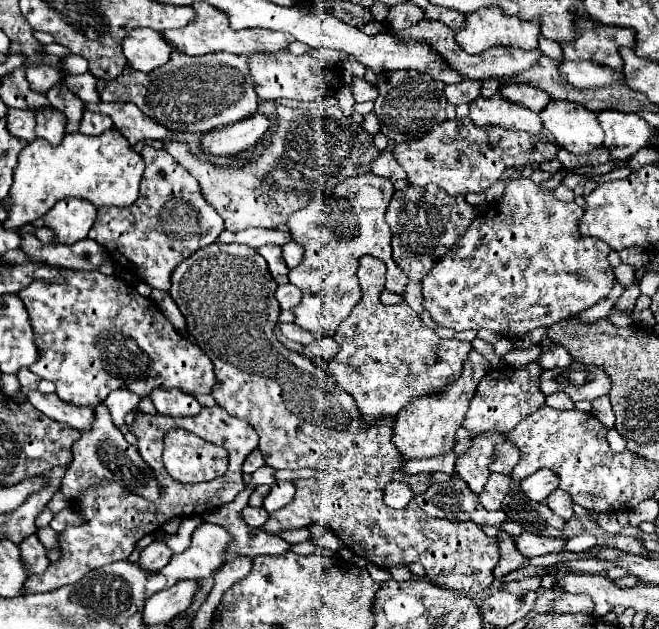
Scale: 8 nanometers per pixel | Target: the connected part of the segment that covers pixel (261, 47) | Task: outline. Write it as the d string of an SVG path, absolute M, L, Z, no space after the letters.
M194 3L192 7L196 9L196 19L190 25L164 31L166 41L172 47L176 47L188 55L206 55L206 53L214 53L214 51L228 51L228 53L236 53L236 55L250 55L256 51L282 51L294 41L292 35L278 33L278 31L264 31L264 29L234 31L230 27L230 19L226 19L224 11L216 11L216 7L210 7L206 3Z

